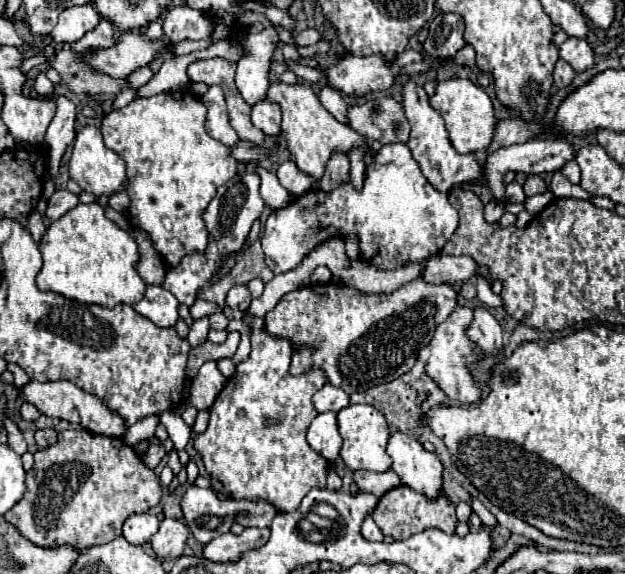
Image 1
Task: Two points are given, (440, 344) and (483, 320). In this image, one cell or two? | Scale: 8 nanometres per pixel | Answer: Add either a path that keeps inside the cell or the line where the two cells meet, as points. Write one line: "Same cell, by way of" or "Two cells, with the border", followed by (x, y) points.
Two cells, with the border (474, 305), (474, 321), (471, 321), (471, 324), (467, 327), (466, 334), (467, 339), (475, 341), (475, 343), (477, 343), (478, 346)

